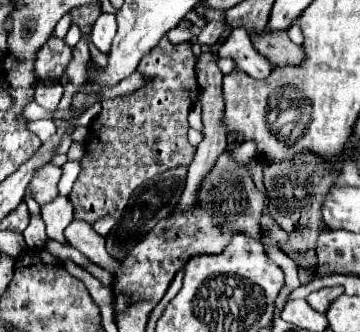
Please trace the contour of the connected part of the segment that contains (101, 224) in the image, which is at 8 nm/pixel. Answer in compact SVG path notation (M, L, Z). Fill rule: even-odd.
M104 216L104 218L98 218L98 220L92 224L92 228L94 228L100 236L108 236L110 230L114 228L114 224L116 224L116 220L114 220L112 216Z

